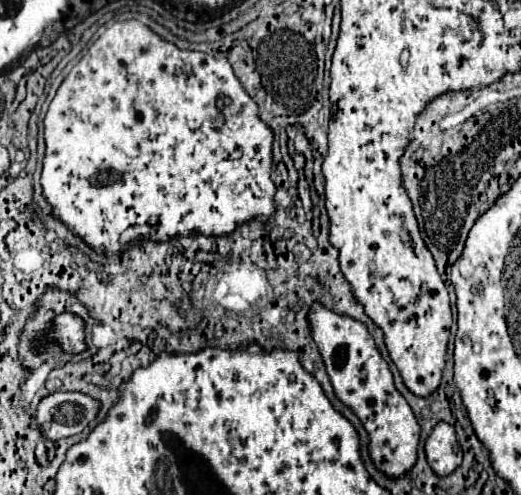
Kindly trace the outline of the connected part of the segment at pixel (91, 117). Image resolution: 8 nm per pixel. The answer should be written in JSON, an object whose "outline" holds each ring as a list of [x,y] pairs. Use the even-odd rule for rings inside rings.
{"outline":[[[127,19],[113,23],[81,57],[81,61],[69,71],[69,75],[59,85],[49,111],[45,115],[45,159],[43,159],[43,173],[41,173],[41,189],[43,197],[51,205],[51,215],[67,225],[67,229],[77,235],[83,243],[87,243],[91,249],[95,249],[99,255],[121,255],[119,235],[131,225],[149,225],[153,229],[153,241],[169,241],[173,237],[193,237],[193,235],[205,235],[205,237],[225,237],[231,235],[241,225],[259,219],[261,223],[267,223],[275,215],[275,183],[271,179],[271,173],[275,171],[273,163],[273,129],[265,125],[259,117],[257,103],[247,95],[243,85],[233,73],[231,63],[227,57],[213,57],[209,53],[197,53],[197,51],[183,51],[177,45],[165,41],[155,31],[151,31],[147,25],[143,25],[137,19]]]}

